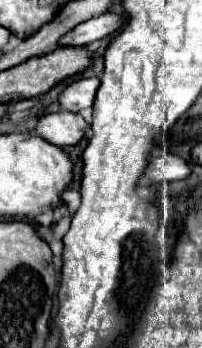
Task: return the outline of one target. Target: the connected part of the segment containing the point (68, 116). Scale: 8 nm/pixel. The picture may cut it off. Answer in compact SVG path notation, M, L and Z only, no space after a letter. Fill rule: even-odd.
M49 113L39 119L35 131L39 137L43 137L49 143L55 143L57 147L69 147L77 145L85 137L87 123L79 113Z

